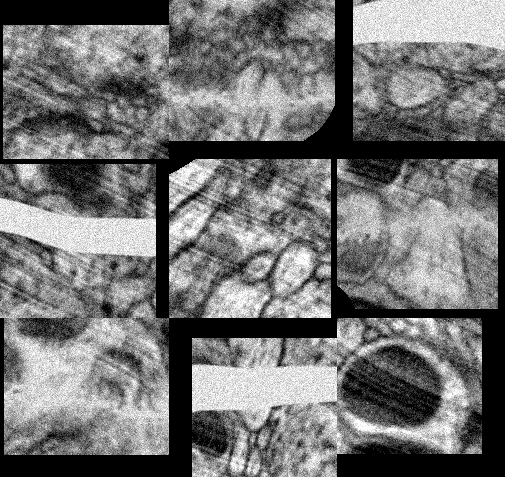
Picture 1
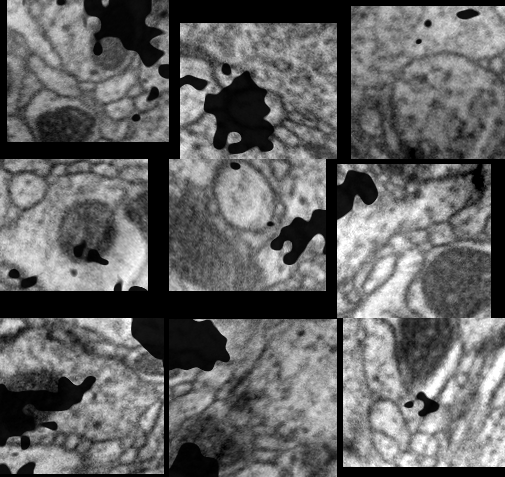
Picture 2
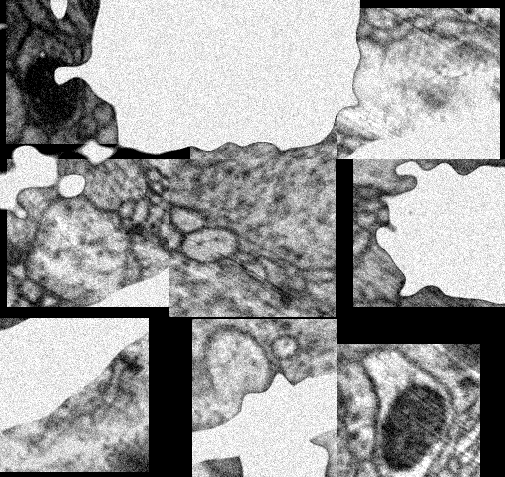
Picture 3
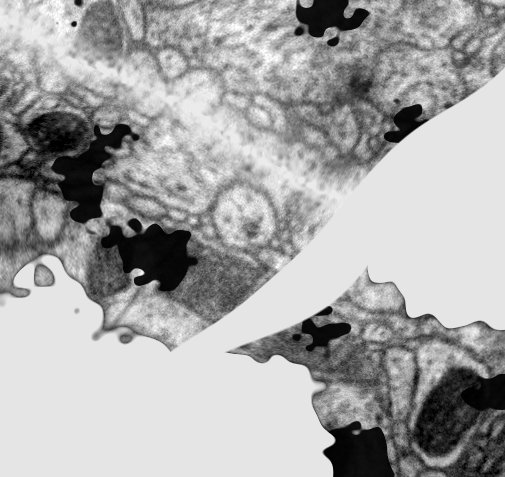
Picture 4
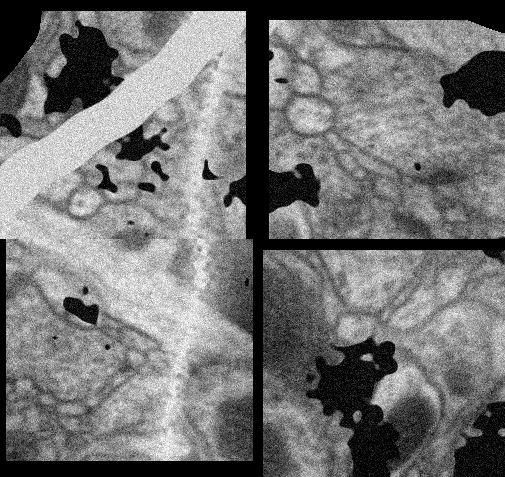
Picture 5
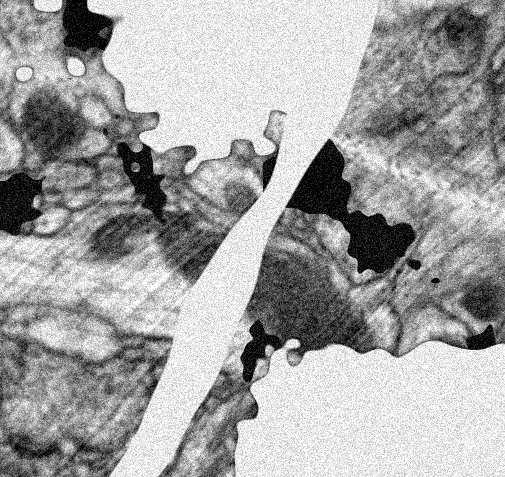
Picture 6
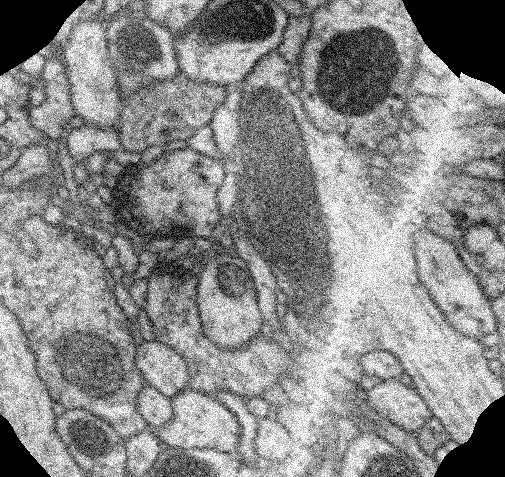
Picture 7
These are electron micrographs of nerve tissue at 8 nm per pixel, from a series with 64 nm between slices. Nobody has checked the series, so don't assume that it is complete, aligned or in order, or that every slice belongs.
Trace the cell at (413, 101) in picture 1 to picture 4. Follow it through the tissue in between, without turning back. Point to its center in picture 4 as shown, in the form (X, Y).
(244, 219)

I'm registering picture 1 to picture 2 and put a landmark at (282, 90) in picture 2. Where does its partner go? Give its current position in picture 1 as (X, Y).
(296, 235)

